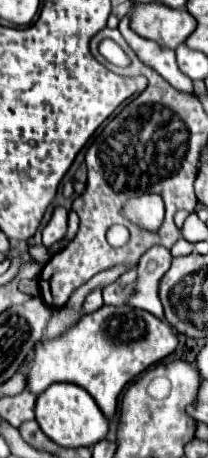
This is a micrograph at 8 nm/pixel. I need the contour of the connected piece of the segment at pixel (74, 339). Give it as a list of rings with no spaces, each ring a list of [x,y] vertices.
[[[104,305],[90,315],[82,315],[78,323],[74,323],[60,337],[40,341],[34,355],[22,363],[20,371],[26,375],[26,387],[34,395],[44,393],[58,381],[74,383],[94,397],[108,419],[114,419],[122,389],[152,363],[158,363],[174,353],[176,347],[178,339],[166,321],[128,305]]]

